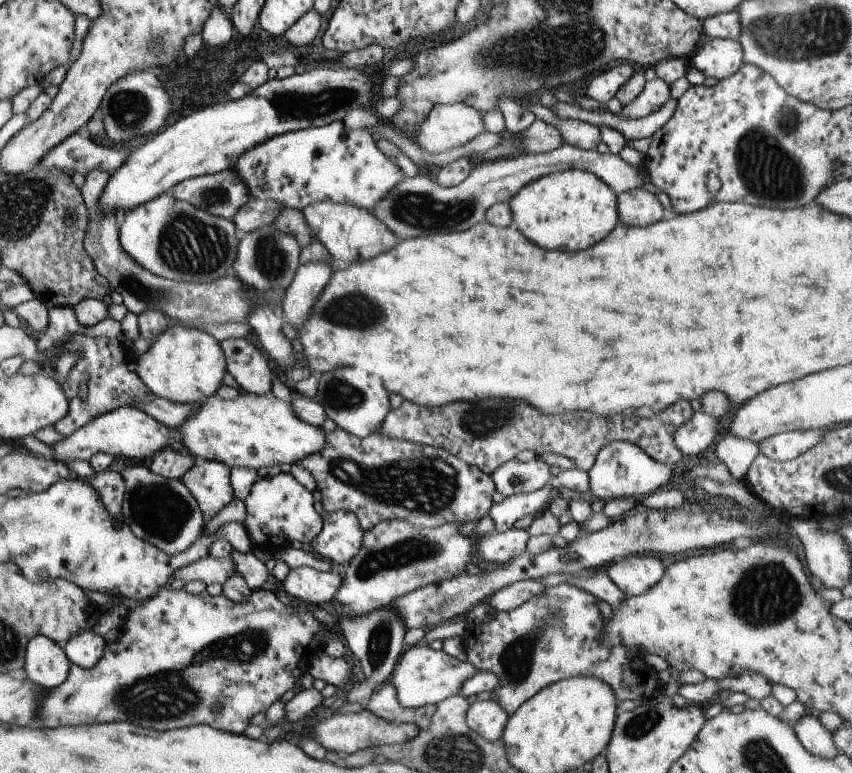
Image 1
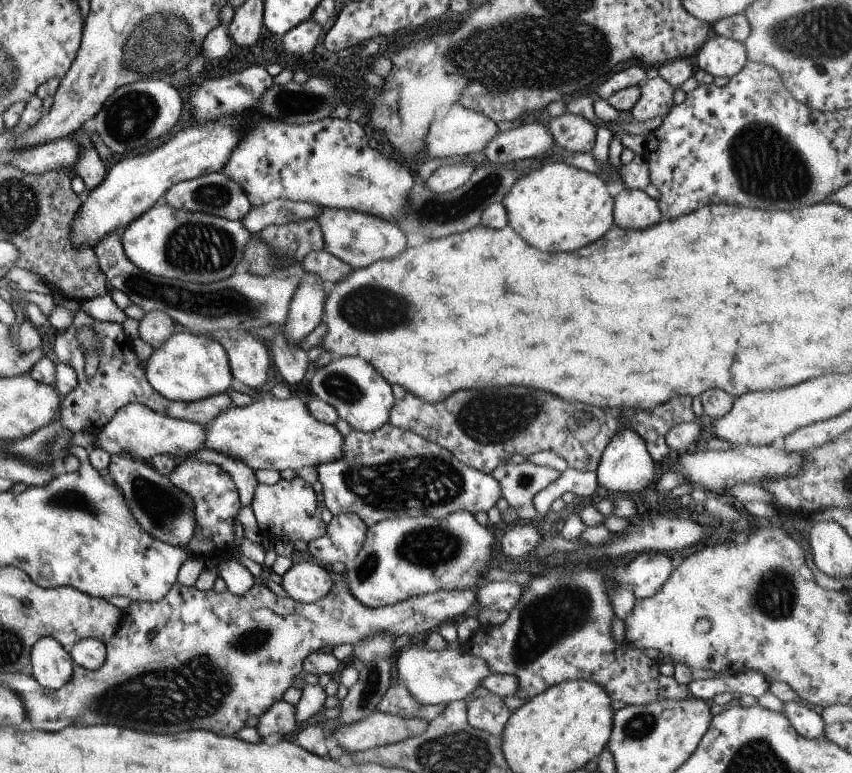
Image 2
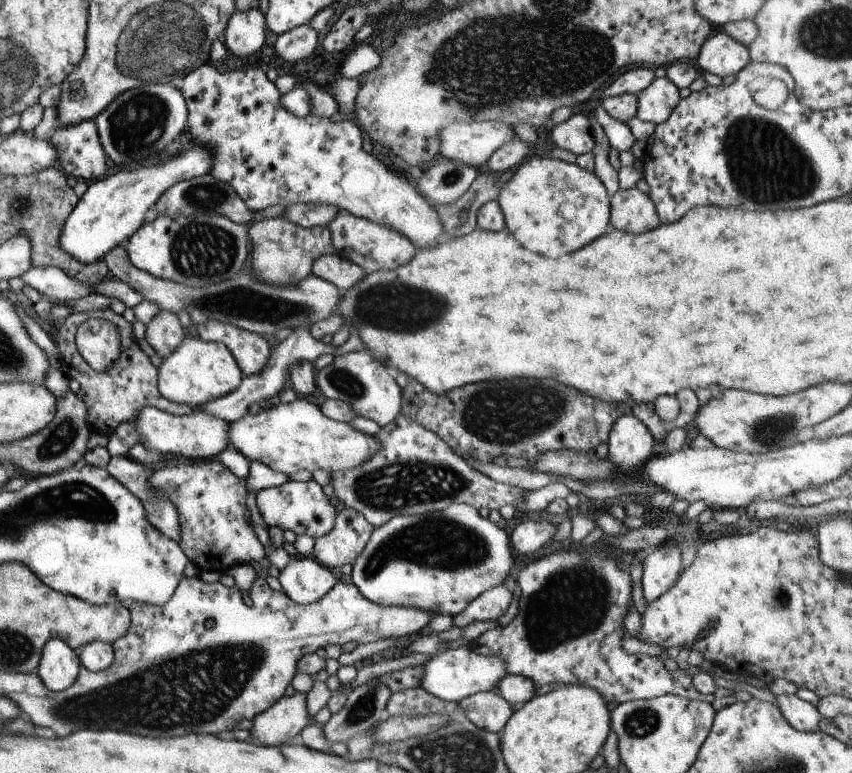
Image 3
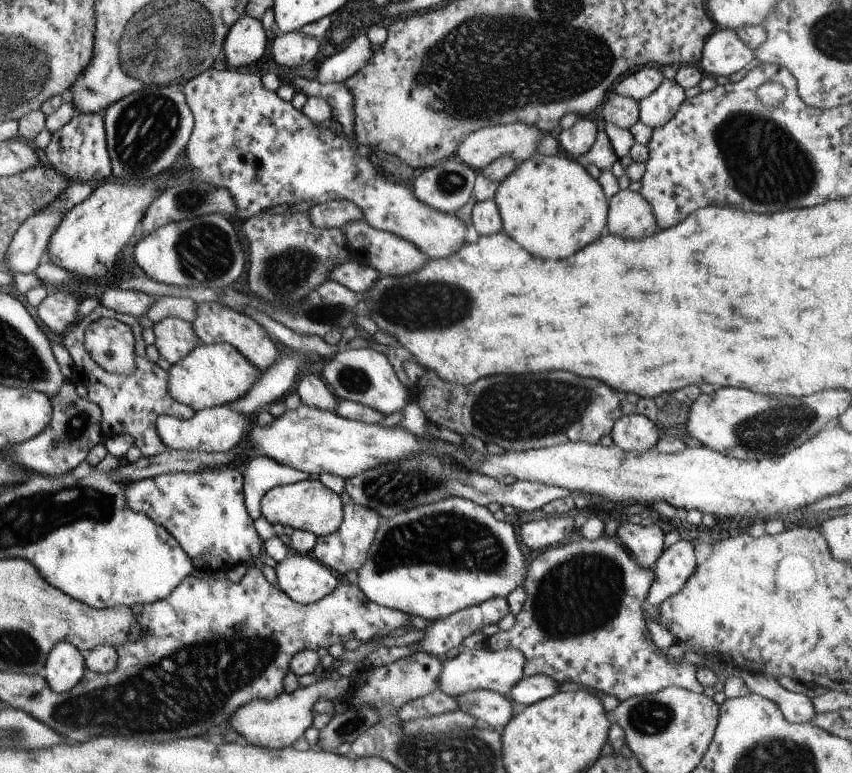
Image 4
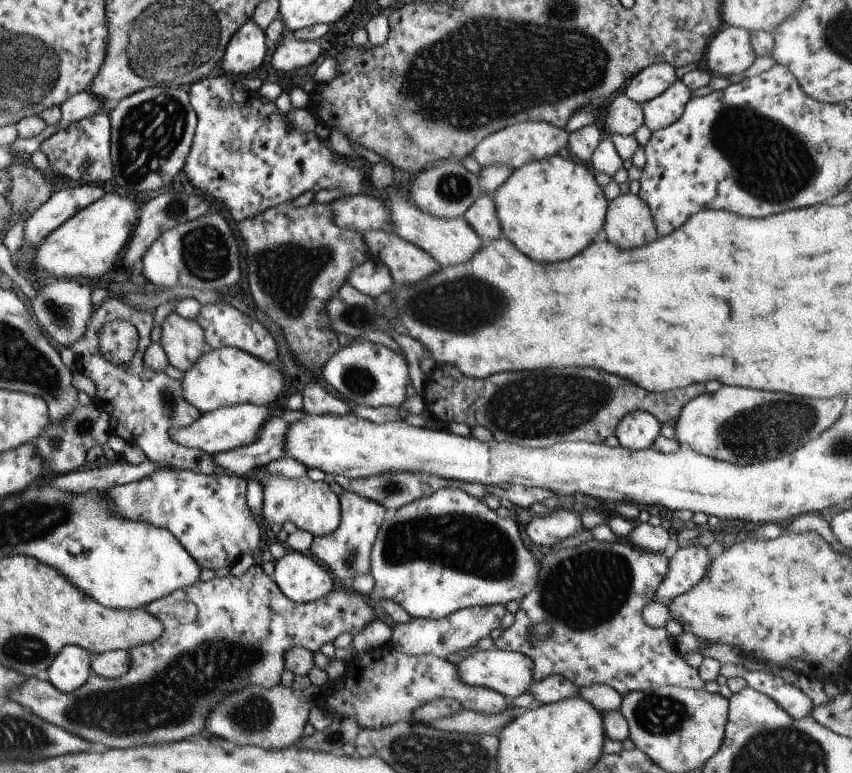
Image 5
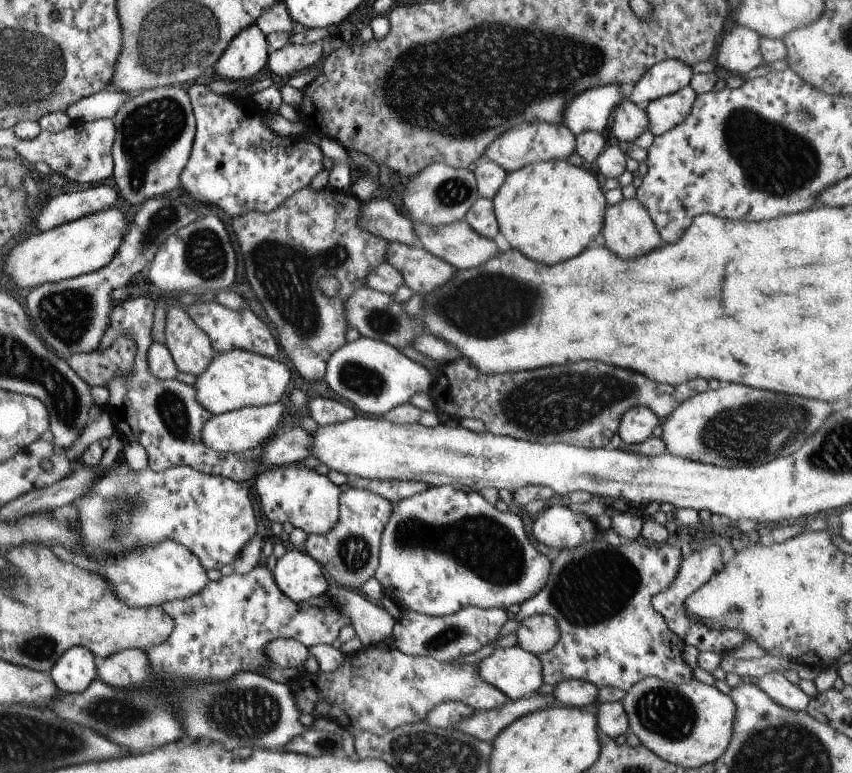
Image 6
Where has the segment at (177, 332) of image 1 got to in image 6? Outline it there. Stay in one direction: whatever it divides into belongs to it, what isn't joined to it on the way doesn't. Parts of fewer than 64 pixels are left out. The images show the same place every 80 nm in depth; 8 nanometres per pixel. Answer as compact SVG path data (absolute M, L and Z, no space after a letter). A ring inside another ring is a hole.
M239 349L215 353L208 367L196 376L196 401L212 415L220 415L243 407L258 407L281 400L291 380L289 368L277 358Z

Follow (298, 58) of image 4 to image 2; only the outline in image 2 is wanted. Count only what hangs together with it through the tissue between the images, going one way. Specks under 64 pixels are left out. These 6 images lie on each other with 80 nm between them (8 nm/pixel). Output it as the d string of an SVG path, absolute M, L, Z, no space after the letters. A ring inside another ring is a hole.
M311 18L290 28L280 38L280 52L289 56L295 54L297 57L305 56L317 44L321 34L321 27Z

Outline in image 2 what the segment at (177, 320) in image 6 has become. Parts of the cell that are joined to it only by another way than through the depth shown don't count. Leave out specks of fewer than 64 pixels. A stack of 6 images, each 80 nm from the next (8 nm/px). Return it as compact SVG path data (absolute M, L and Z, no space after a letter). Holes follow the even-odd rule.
M149 311L138 322L138 336L158 349L174 332L172 318L163 311Z

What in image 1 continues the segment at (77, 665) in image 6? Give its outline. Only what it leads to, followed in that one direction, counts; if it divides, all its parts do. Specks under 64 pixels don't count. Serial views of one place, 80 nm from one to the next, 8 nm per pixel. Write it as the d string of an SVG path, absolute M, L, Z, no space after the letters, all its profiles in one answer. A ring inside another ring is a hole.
M37 635L26 644L24 667L27 679L43 689L59 686L69 670L64 650L49 637Z

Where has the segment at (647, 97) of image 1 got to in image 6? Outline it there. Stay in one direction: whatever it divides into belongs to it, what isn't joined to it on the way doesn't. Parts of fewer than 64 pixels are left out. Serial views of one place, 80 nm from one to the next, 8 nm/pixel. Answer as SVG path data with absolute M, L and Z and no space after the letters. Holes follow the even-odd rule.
M689 86L683 87L673 94L665 95L644 106L648 120L648 129L654 136L676 127L689 114L696 92Z

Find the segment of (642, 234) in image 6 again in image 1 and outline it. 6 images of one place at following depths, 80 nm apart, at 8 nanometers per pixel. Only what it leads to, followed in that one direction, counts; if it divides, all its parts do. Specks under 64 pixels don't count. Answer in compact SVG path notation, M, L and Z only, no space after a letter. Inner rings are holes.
M643 188L616 195L616 211L619 212L619 222L625 226L649 226L663 216L663 209L657 198Z

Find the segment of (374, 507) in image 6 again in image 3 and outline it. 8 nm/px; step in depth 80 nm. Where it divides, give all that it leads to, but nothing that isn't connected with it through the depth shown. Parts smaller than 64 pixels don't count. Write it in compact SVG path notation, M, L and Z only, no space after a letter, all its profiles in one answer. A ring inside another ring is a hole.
M343 507L336 514L333 528L315 539L310 557L327 568L351 565L367 544L373 529L362 514Z

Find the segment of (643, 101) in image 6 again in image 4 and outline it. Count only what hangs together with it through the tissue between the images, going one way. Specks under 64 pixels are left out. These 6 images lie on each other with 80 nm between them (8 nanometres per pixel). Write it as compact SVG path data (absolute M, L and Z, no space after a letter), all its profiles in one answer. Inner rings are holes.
M643 67L633 74L627 74L621 82L615 86L613 93L632 98L639 102L648 94L651 94L661 83L663 74L660 67Z

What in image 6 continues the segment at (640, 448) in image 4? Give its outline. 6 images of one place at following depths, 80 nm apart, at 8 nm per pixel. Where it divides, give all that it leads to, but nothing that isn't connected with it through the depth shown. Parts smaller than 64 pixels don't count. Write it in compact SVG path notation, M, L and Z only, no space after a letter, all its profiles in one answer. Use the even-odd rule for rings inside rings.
M648 406L628 407L618 422L617 432L623 444L638 444L649 438L660 423L661 420Z

